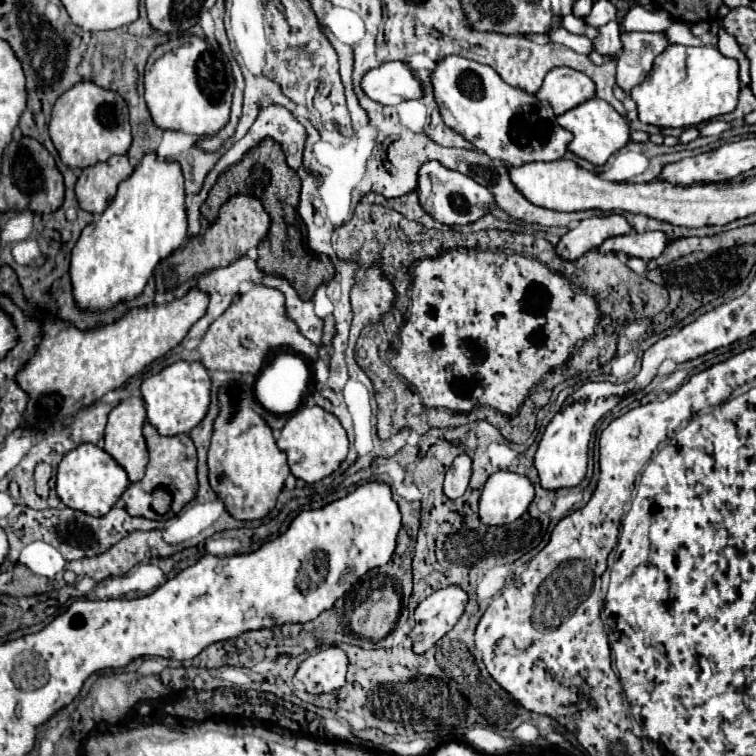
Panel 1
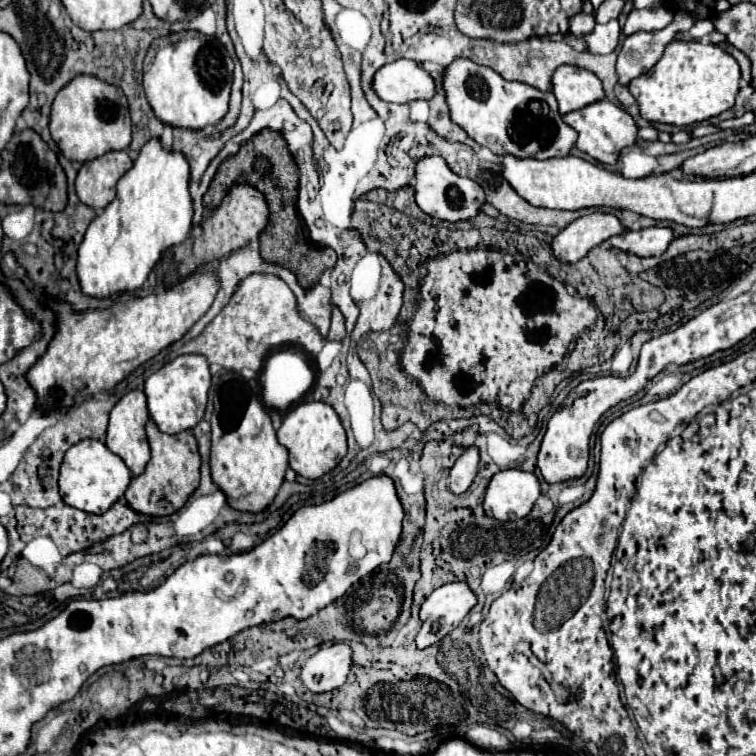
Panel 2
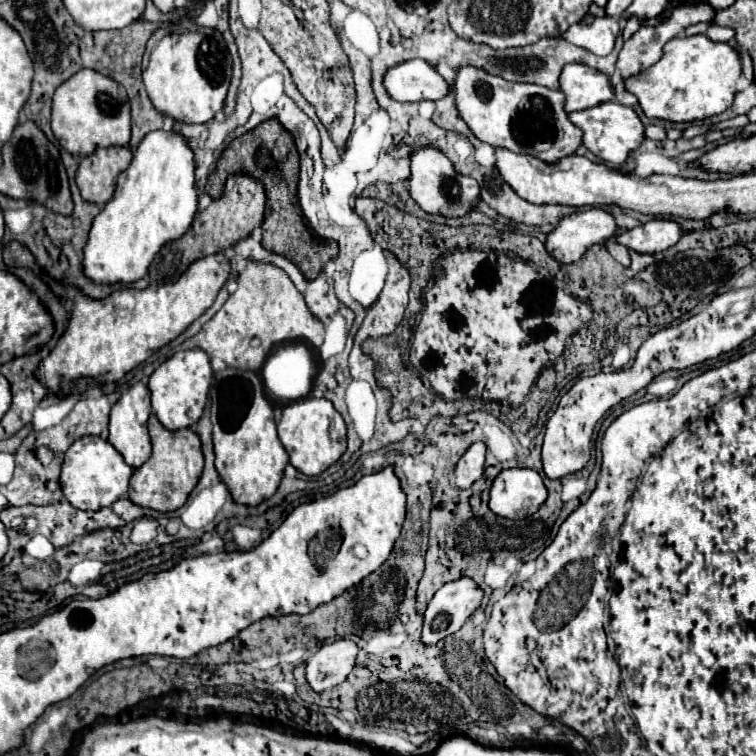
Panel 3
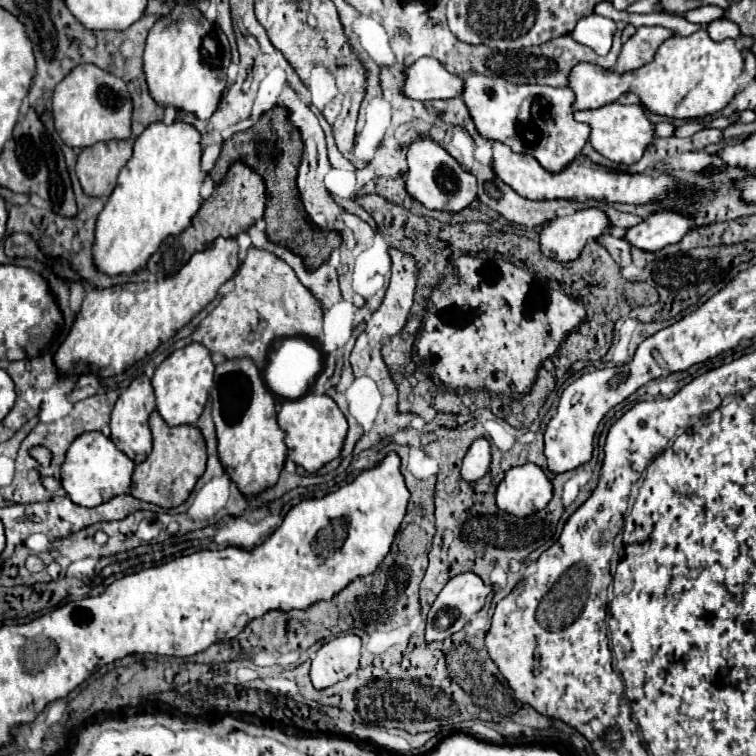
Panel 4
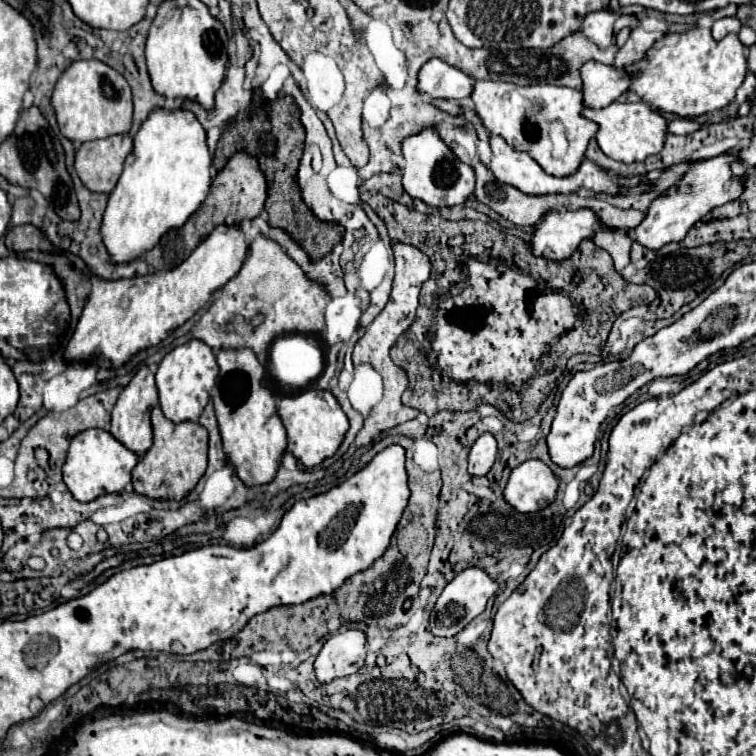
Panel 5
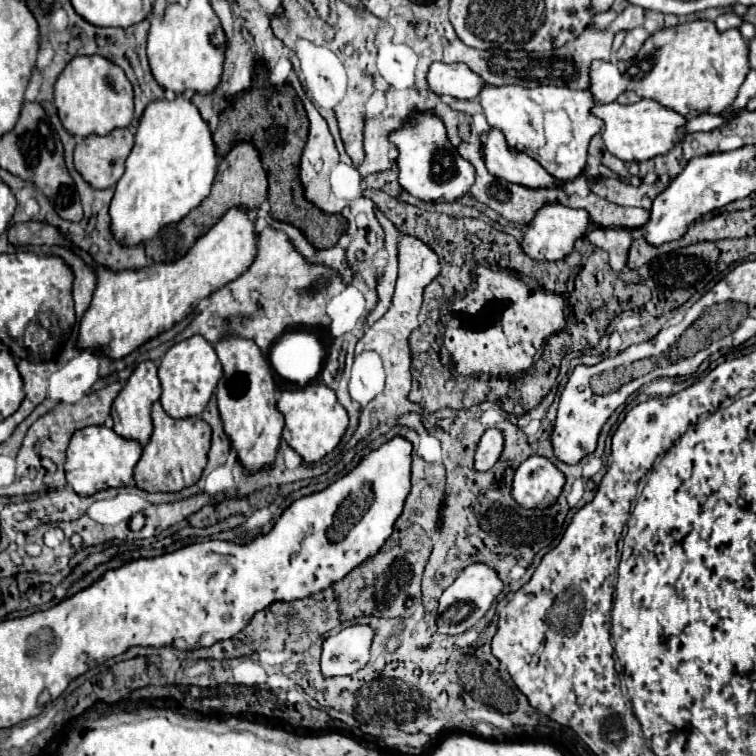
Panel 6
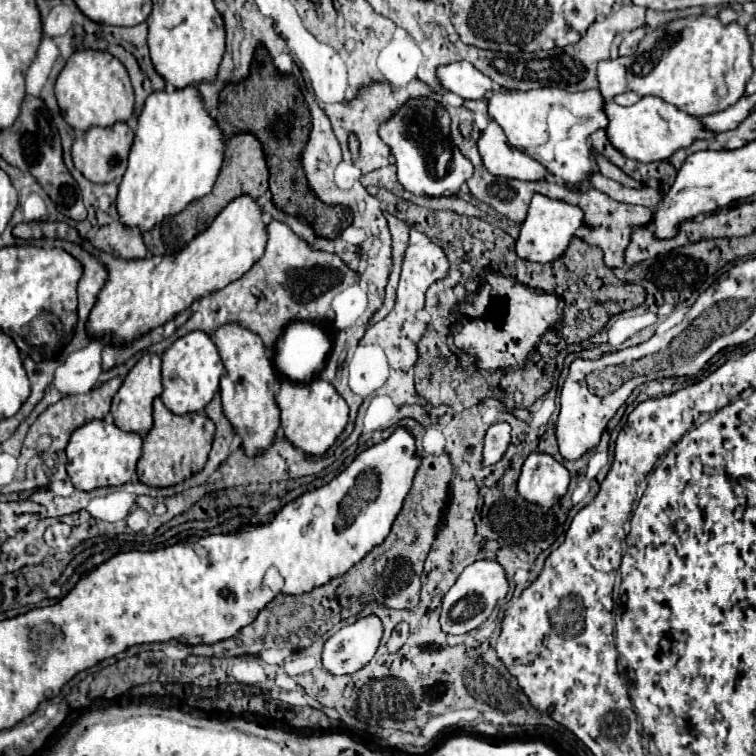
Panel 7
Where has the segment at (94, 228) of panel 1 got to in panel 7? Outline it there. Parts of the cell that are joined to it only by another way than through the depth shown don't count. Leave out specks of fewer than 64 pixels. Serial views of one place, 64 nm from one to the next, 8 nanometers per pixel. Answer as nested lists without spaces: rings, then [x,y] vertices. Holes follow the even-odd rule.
[[[196,88],[150,94],[138,116],[128,170],[118,184],[116,210],[120,224],[148,232],[164,218],[180,214],[190,202],[206,196],[220,172],[224,146],[222,132],[204,110]]]

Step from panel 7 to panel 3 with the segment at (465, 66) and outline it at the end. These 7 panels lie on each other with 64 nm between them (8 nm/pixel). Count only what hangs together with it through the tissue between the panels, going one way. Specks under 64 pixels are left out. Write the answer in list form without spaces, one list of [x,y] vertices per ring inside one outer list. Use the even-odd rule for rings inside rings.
[[[420,58],[406,60],[388,68],[382,84],[386,94],[398,102],[440,100],[450,90],[450,82],[446,82],[434,70],[434,66]]]

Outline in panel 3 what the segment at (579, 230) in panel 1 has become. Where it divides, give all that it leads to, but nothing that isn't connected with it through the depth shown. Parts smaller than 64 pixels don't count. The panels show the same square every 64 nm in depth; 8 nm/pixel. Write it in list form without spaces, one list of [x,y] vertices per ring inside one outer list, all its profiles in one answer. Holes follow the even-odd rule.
[[[590,208],[560,220],[546,238],[546,250],[558,262],[570,264],[580,260],[590,246],[604,244],[618,230],[612,214],[602,208]]]

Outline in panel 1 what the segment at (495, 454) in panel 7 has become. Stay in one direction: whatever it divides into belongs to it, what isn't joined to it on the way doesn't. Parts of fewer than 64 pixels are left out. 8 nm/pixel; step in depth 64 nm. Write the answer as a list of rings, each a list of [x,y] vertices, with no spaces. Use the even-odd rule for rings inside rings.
[[[460,454],[452,462],[450,470],[446,472],[446,478],[444,478],[444,494],[450,500],[460,498],[466,492],[466,488],[468,488],[470,474],[472,474],[472,460],[466,454]]]

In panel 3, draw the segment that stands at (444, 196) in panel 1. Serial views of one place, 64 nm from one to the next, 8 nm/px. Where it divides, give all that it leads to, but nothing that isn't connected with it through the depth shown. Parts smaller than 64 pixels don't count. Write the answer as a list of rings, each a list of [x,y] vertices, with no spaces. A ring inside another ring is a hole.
[[[422,148],[412,154],[410,194],[424,212],[440,214],[444,218],[458,218],[468,214],[476,206],[476,202],[480,200],[480,186],[474,178],[458,174],[452,162],[440,150]]]

